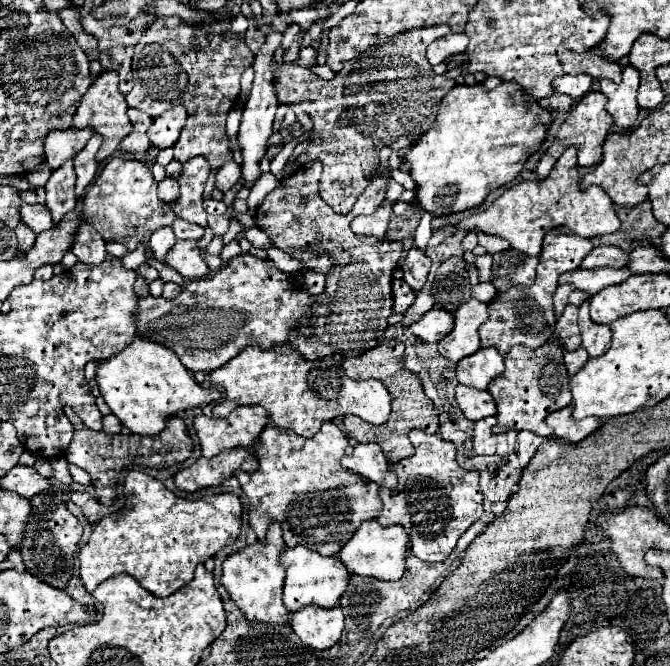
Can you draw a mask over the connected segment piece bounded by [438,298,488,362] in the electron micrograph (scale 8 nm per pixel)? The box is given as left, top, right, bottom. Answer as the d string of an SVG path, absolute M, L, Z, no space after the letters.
M470 298L454 312L454 330L438 342L438 350L444 358L460 362L464 356L474 354L480 348L478 328L488 320L488 304Z

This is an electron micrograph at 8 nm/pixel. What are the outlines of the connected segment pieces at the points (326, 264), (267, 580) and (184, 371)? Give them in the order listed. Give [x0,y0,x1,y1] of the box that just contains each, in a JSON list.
[[302,252,332,274],[220,522,288,624],[96,334,222,436]]

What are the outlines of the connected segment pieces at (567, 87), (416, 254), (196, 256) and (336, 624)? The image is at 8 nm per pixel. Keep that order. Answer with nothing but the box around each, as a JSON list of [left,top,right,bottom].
[[552,74,592,98],[400,246,432,290],[166,240,210,280],[290,606,344,650]]

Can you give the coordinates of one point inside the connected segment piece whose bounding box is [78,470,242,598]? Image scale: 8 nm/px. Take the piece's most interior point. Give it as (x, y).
(159, 538)

